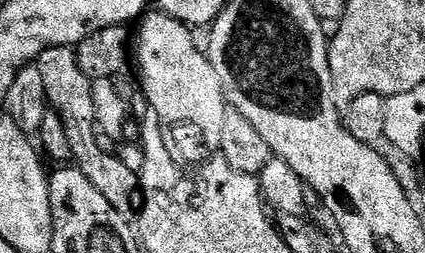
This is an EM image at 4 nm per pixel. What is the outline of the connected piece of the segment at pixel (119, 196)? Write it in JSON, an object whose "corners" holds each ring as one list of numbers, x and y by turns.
{"corners":[[68,46,51,48,40,54,35,64,39,68,39,76,43,76,43,88,47,92,50,111,62,118,68,143,71,144,72,165,81,170,83,176,91,180,91,184,95,184,96,190,106,198,111,208,115,208,115,212,132,215,133,197,137,194,137,186,139,190,139,175,121,163,117,154,107,155,98,149,96,138,99,131,92,95,93,83,87,76,83,76,76,49]]}

